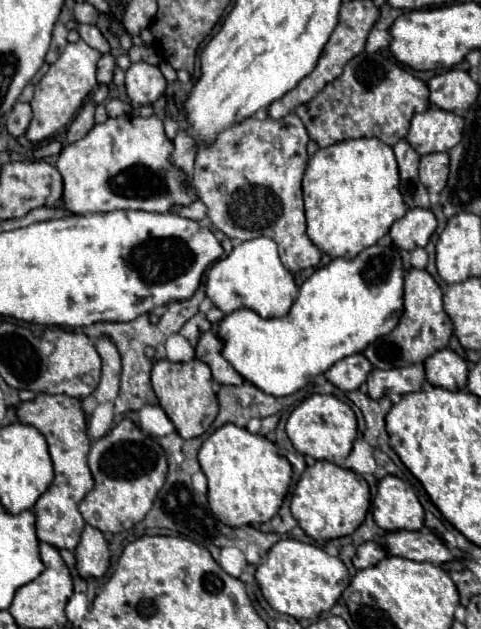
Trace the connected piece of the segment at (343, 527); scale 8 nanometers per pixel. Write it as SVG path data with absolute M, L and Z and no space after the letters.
M317 460L313 466L307 466L291 498L293 518L313 540L333 540L353 534L365 520L369 506L371 492L365 478L355 474L353 470L345 470L337 464L323 460Z

